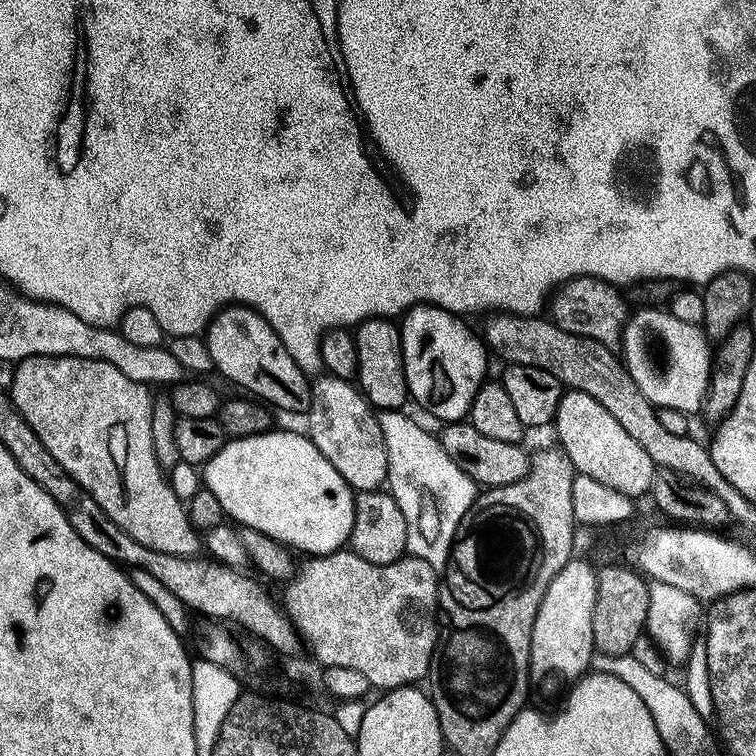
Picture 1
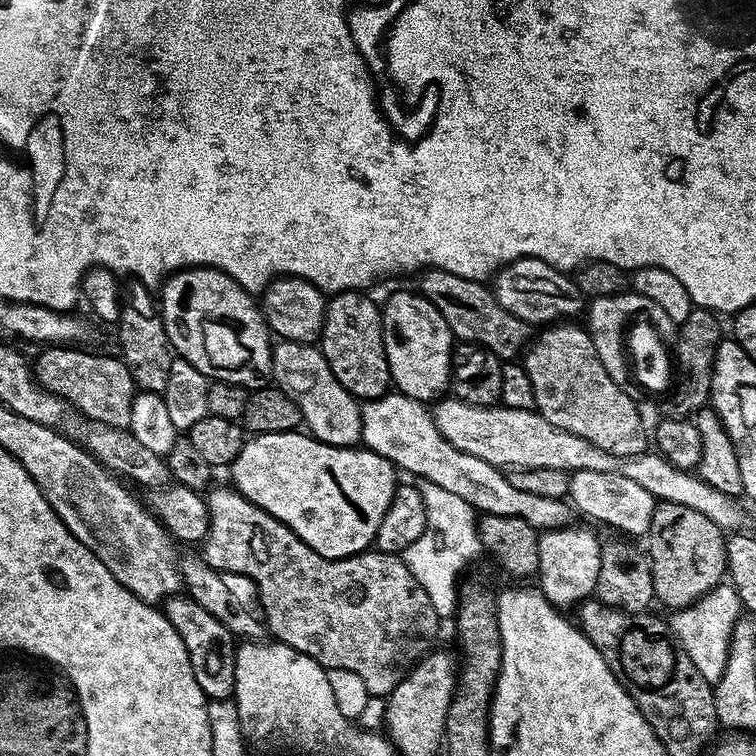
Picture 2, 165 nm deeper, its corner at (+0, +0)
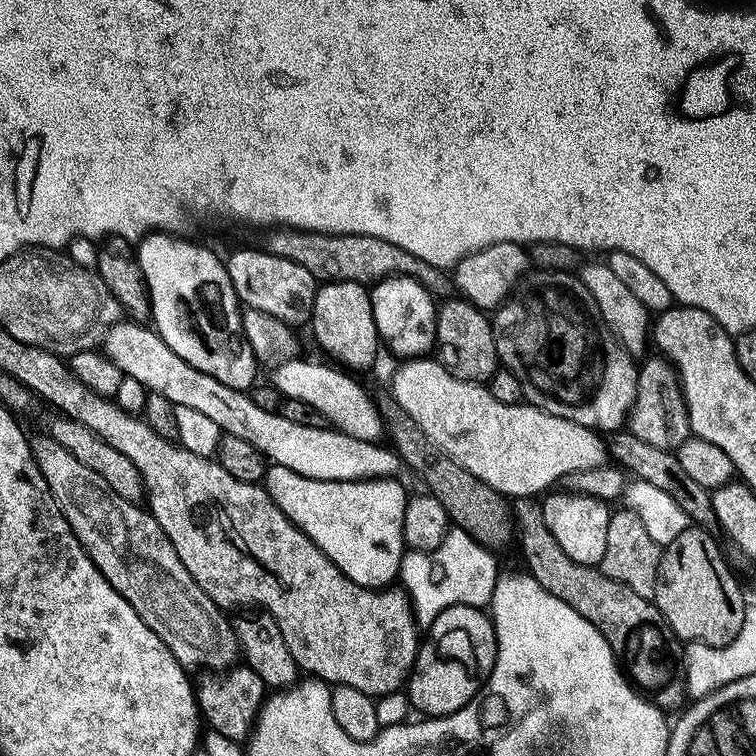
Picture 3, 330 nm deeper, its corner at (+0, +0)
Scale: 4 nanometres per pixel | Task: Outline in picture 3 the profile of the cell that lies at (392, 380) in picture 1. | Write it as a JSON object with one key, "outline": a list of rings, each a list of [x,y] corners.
{"outline":[[[358,282],[321,283],[314,298],[311,328],[317,346],[329,356],[325,357],[341,369],[351,370],[356,374],[364,372],[375,362],[376,355],[382,352],[378,326],[374,326],[372,293]]]}

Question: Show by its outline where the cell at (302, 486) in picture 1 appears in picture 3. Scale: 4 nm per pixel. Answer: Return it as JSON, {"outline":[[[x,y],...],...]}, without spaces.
{"outline":[[[272,464],[265,471],[262,487],[268,491],[272,501],[282,510],[282,514],[286,514],[286,518],[290,518],[290,522],[294,522],[297,528],[301,528],[320,547],[322,554],[326,554],[326,558],[330,558],[330,562],[334,562],[334,566],[338,566],[342,570],[342,574],[346,574],[355,584],[363,588],[383,590],[399,577],[400,563],[406,551],[404,535],[402,534],[402,518],[406,510],[409,493],[407,491],[404,492],[403,486],[398,481],[399,479],[396,478],[389,478],[387,480],[311,480],[302,474],[294,474],[294,470],[286,470],[286,466]]]}

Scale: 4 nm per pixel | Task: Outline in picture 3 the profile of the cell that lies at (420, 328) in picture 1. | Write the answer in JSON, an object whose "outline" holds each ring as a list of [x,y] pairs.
{"outline":[[[387,276],[371,285],[374,326],[378,326],[383,347],[399,358],[424,358],[436,346],[437,301],[431,292],[409,276]]]}

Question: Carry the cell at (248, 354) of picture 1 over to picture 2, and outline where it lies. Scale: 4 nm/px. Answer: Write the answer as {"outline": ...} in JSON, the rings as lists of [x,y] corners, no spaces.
{"outline":[[[187,268],[182,272],[175,272],[164,281],[162,291],[164,294],[160,298],[158,315],[166,326],[172,351],[179,359],[190,362],[194,370],[202,370],[202,374],[212,382],[237,384],[249,390],[263,388],[269,383],[274,340],[261,305],[252,301],[255,300],[253,293],[238,286],[234,278],[216,268]]]}

